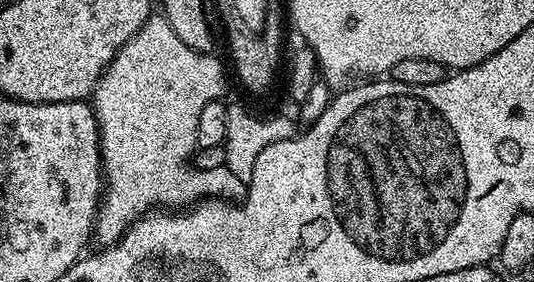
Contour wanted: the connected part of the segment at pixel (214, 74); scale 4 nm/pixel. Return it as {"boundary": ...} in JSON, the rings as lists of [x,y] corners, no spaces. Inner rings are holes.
{"boundary":[[[151,16],[97,81],[91,105],[101,133],[104,178],[95,227],[98,247],[116,246],[134,222],[154,208],[181,210],[206,200],[244,201],[248,183],[225,165],[199,169],[185,163],[197,150],[195,127],[203,107],[220,99],[225,86],[225,70],[213,56],[187,48],[164,16]]]}

